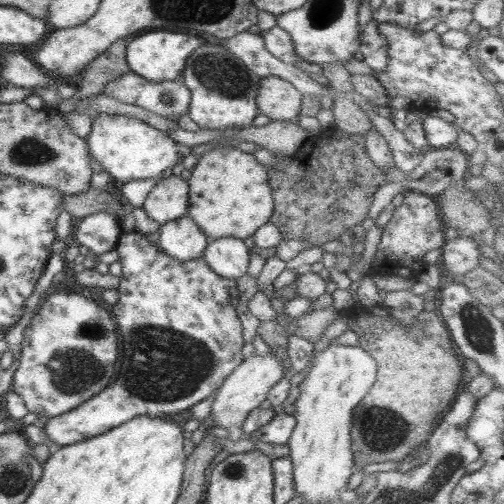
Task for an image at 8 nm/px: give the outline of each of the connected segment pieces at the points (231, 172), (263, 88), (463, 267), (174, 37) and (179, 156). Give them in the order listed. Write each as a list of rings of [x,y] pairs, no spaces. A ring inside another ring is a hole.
[[[231,144],[219,145],[205,152],[191,171],[192,176],[187,180],[189,184],[187,215],[202,229],[204,234],[207,234],[210,240],[224,237],[244,240],[253,236],[257,228],[269,222],[275,207],[272,187],[269,185],[266,169],[259,164],[252,153],[242,152],[238,147]]]
[[[267,76],[261,79],[255,98],[257,109],[272,121],[292,121],[300,114],[303,94],[290,82]]]
[[[459,236],[445,239],[440,259],[452,276],[462,279],[462,276],[470,270],[485,265],[478,262],[480,254],[478,242],[474,238]]]
[[[148,32],[142,36],[131,37],[127,43],[126,60],[132,71],[150,82],[178,80],[183,73],[188,57],[200,48],[200,40],[178,32]]]
[[[98,115],[92,121],[91,131],[85,141],[89,154],[118,185],[147,178],[160,181],[165,170],[174,168],[185,156],[191,154],[190,146],[172,140],[163,130],[124,115]]]

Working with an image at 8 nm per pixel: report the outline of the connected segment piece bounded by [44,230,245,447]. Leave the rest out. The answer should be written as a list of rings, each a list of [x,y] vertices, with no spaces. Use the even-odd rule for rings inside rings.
[[[138,231],[132,233],[123,233],[120,235],[117,251],[119,254],[118,262],[122,265],[122,275],[120,276],[120,283],[118,286],[119,298],[113,305],[114,320],[118,324],[118,330],[122,336],[122,359],[118,362],[119,368],[117,370],[116,378],[108,387],[104,388],[102,392],[96,394],[94,397],[86,400],[81,406],[66,412],[60,416],[52,417],[46,422],[44,433],[48,436],[48,440],[52,443],[60,445],[61,447],[82,443],[84,440],[90,440],[93,437],[105,434],[120,426],[120,424],[126,424],[130,419],[136,418],[136,416],[152,416],[152,418],[165,418],[170,414],[181,413],[182,411],[191,409],[194,405],[216,395],[220,386],[224,383],[224,380],[234,370],[242,364],[244,358],[242,356],[242,345],[245,343],[243,339],[243,328],[241,322],[238,320],[236,312],[236,305],[239,303],[239,290],[237,287],[236,279],[227,279],[223,276],[217,275],[207,264],[203,257],[194,260],[176,260],[172,256],[168,256],[158,244],[149,242],[146,239],[146,234]]]

